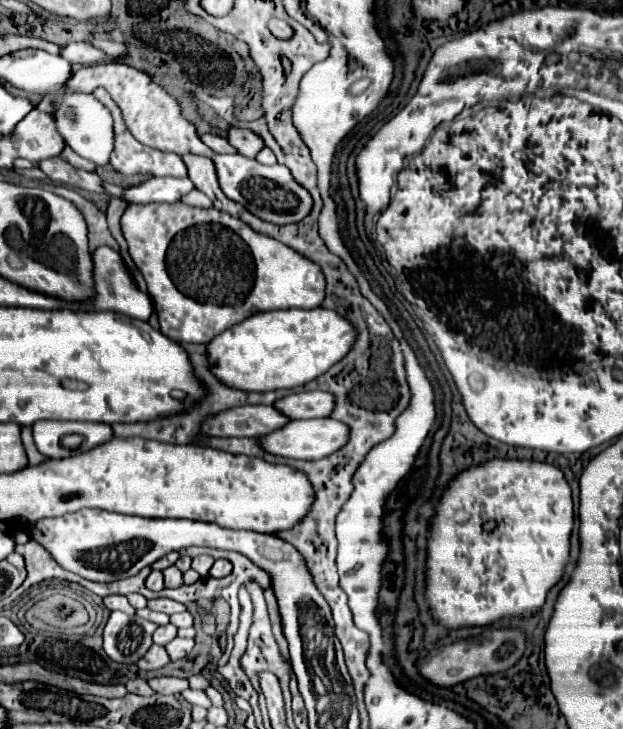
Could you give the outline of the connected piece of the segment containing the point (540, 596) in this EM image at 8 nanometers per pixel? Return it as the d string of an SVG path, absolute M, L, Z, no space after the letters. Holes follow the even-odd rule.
M493 460L479 468L469 468L467 472L461 472L451 482L447 494L441 498L437 514L431 522L427 602L431 604L433 616L447 628L461 628L487 626L501 616L521 616L525 610L539 610L545 602L547 590L561 578L567 564L571 528L571 488L559 468L527 460ZM489 520L497 522L495 530L491 532L483 528L483 524Z

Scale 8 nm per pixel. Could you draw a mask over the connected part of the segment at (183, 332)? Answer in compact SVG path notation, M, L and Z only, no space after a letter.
M129 204L121 220L123 236L133 262L145 276L149 296L159 316L159 330L177 342L209 344L227 328L243 322L255 312L287 308L319 308L325 300L325 274L319 264L281 244L279 240L255 232L243 220L217 208L195 208L177 204Z

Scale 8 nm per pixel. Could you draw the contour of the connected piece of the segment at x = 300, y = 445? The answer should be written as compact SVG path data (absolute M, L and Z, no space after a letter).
M315 418L315 420L291 420L287 426L271 432L271 436L261 436L259 440L265 452L285 458L295 458L295 460L319 460L343 448L349 442L349 436L351 430L347 424L335 418Z

